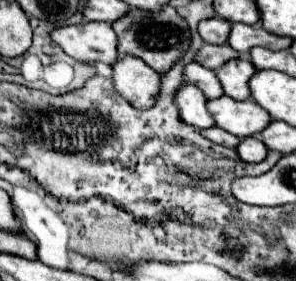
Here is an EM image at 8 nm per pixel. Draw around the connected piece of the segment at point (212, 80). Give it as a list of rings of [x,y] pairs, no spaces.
[[[189,63],[185,65],[185,81],[199,87],[203,91],[203,95],[207,95],[207,99],[217,99],[223,95],[223,89],[215,77],[215,71],[201,67],[199,63]]]

